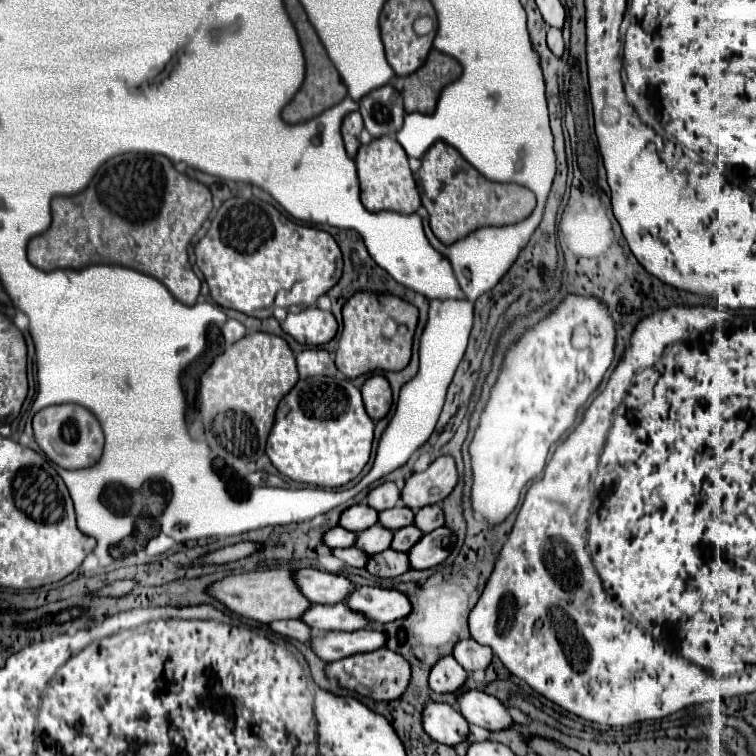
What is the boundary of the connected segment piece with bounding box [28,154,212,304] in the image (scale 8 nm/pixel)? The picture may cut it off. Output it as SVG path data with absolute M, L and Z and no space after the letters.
M122 154L108 160L90 186L76 196L52 198L52 226L30 240L28 260L40 270L86 268L90 264L120 264L160 280L180 302L196 304L200 280L188 262L188 244L212 210L212 194L198 180L180 174L160 154Z

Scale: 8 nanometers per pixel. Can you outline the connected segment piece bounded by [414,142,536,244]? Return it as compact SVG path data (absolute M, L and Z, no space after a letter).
M436 142L422 158L422 166L420 170L414 174L420 196L422 196L422 204L430 214L430 228L434 232L434 236L442 242L442 244L452 244L464 236L468 236L470 232L484 228L484 226L508 226L508 224L518 224L522 220L526 220L532 210L536 208L536 196L518 184L498 184L498 182L490 182L486 180L476 169L474 169L460 154L458 150L454 150L452 146L444 144L444 142Z

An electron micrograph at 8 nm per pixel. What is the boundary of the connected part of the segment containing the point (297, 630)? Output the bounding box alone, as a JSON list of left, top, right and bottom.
[270,620,312,644]

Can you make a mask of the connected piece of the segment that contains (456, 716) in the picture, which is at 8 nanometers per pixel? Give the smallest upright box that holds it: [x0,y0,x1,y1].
[422,702,470,746]

